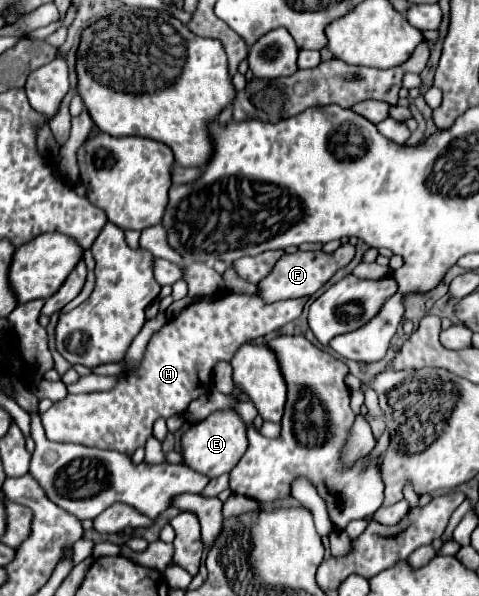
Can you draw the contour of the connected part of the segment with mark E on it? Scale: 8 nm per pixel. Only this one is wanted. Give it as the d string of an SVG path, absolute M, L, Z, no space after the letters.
M215 412L209 418L191 424L189 430L181 436L181 456L183 464L199 474L205 474L207 478L219 478L221 474L227 474L233 470L233 466L241 460L241 456L247 450L247 436L245 436L245 424L237 414L231 412Z

